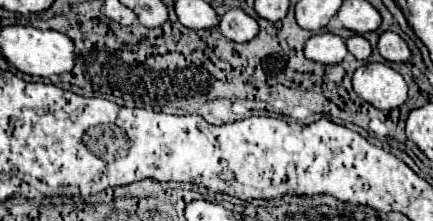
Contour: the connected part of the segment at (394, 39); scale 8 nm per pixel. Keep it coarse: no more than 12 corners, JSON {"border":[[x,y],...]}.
{"border":[[395,32],[379,36],[379,54],[389,62],[407,62],[409,46]]}

